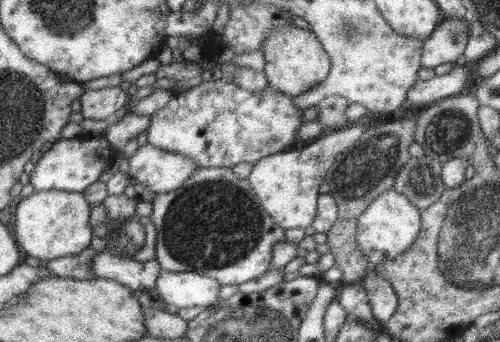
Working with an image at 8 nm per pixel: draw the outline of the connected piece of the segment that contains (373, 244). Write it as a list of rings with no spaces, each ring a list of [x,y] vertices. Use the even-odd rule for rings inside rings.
[[[392,188],[378,195],[358,217],[356,240],[373,267],[402,255],[416,240],[420,229],[421,210],[405,194]]]

